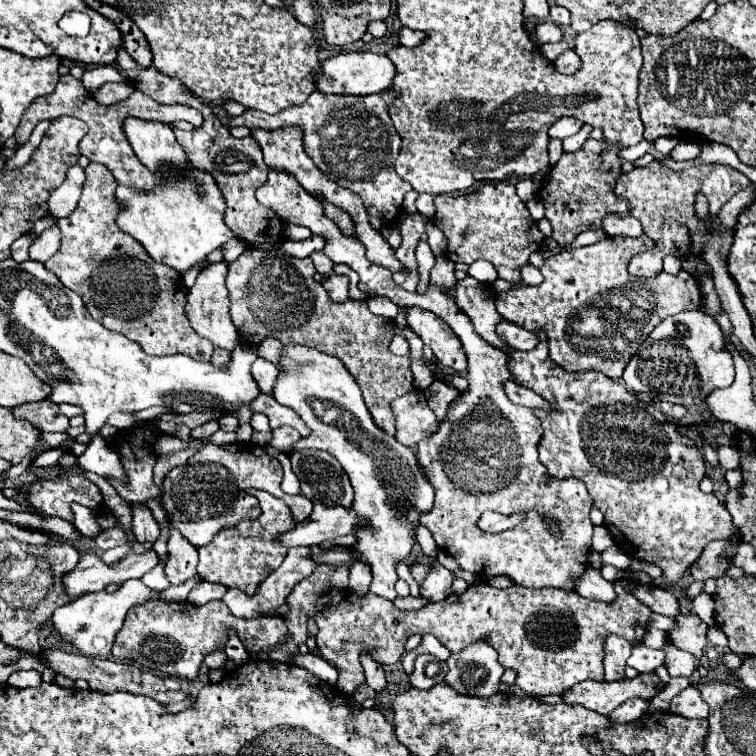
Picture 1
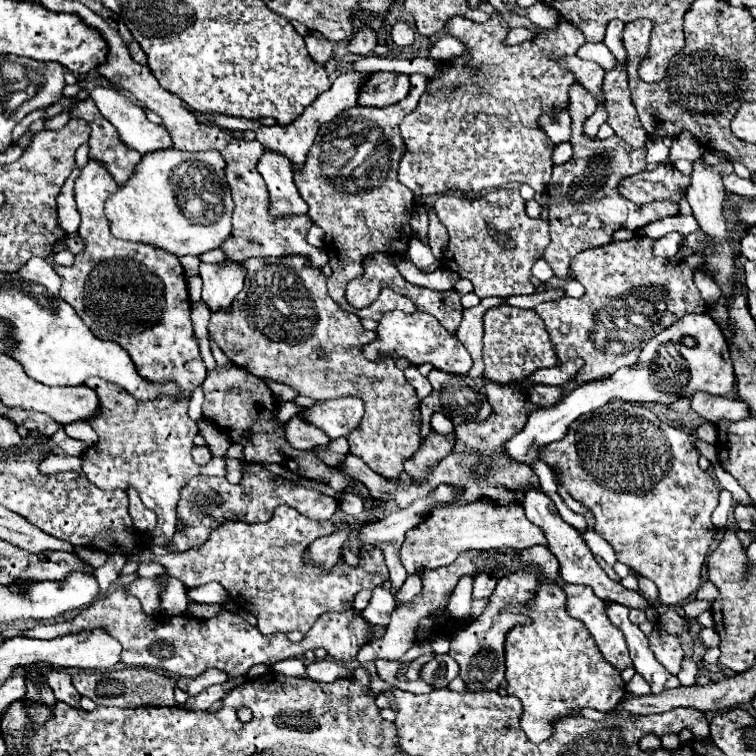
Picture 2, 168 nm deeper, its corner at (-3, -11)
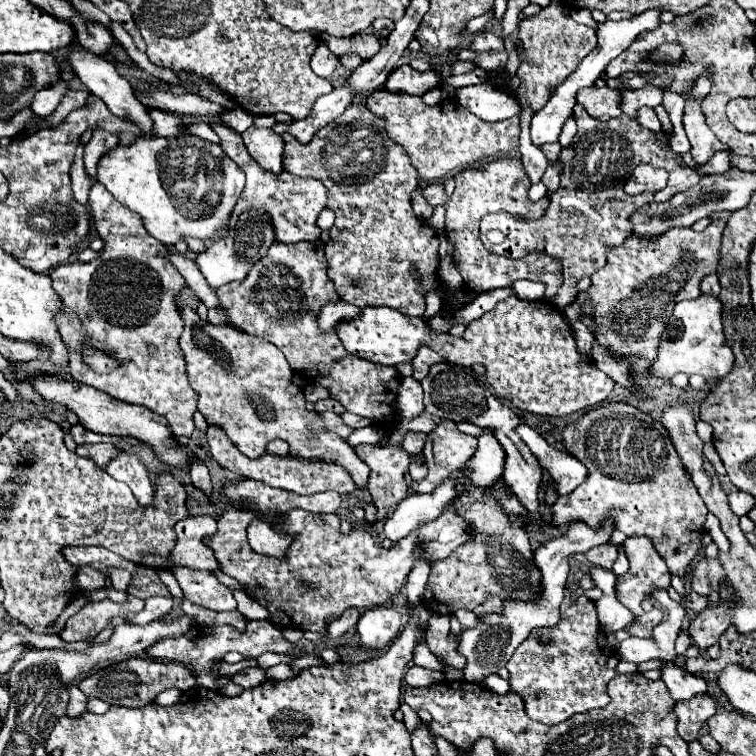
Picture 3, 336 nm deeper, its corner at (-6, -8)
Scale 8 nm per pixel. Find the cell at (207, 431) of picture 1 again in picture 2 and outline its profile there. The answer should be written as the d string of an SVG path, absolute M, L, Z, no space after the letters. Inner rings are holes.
M194 446L192 448L192 456L194 456L194 462L196 464L208 464L210 458L212 458L208 446Z

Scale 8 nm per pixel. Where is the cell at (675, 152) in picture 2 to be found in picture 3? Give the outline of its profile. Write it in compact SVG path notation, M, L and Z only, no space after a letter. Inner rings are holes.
M705 71L700 78L697 79L696 85L693 87L693 97L695 99L704 99L704 97L709 93L711 86L712 86L712 80L708 76L707 71Z

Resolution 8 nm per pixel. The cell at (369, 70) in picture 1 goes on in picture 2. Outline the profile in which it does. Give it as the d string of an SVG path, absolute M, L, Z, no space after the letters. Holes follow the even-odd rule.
M372 72L368 80L358 90L360 106L390 106L398 100L406 98L410 90L410 82L406 74L392 72Z

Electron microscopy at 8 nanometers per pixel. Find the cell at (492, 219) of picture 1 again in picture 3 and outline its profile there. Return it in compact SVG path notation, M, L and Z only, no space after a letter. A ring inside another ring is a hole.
M503 157L497 161L485 163L481 167L459 171L455 175L455 191L451 195L451 201L445 207L445 233L455 245L453 263L459 269L465 281L465 287L473 291L489 291L495 287L511 287L511 283L517 279L529 279L529 281L539 281L545 285L545 299L551 299L561 287L563 283L561 265L553 257L527 255L523 259L507 259L501 255L489 253L479 239L479 221L483 219L483 215L491 211L513 211L515 215L521 215L529 220L539 219L544 215L551 203L549 197L531 201L527 195L529 187L531 187L531 181L523 169L521 159L513 159L513 157Z

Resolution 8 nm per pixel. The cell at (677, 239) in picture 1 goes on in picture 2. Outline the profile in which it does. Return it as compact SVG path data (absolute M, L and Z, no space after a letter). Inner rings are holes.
M660 164L656 170L652 172L640 172L636 176L628 176L618 184L618 192L628 198L634 204L650 204L656 200L670 200L674 204L680 204L680 198L686 194L690 186L690 178L680 174L672 164Z

